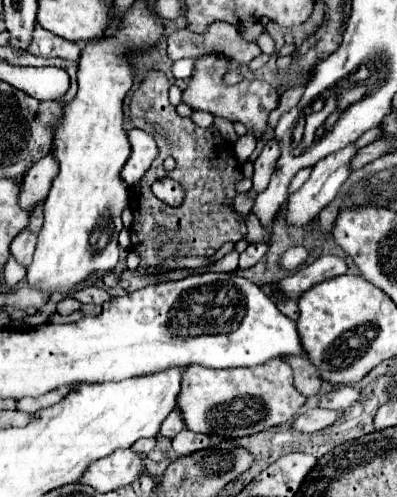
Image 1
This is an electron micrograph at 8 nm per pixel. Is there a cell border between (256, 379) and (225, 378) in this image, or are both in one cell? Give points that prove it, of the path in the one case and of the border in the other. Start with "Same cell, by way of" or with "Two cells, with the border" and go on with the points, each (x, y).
Same cell, by way of (241, 378)

